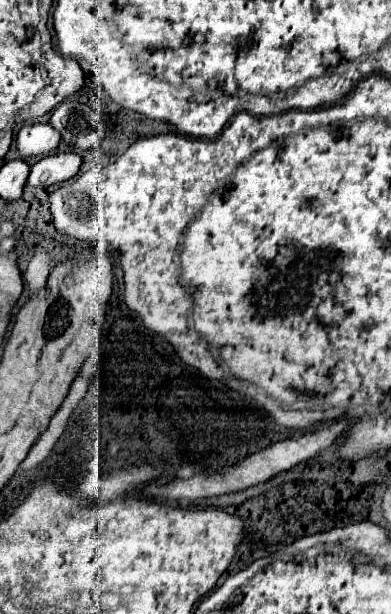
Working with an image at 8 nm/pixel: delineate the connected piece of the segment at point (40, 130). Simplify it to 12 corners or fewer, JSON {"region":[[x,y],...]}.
{"region":[[48,122],[24,124],[16,136],[22,158],[46,156],[60,144]]}

